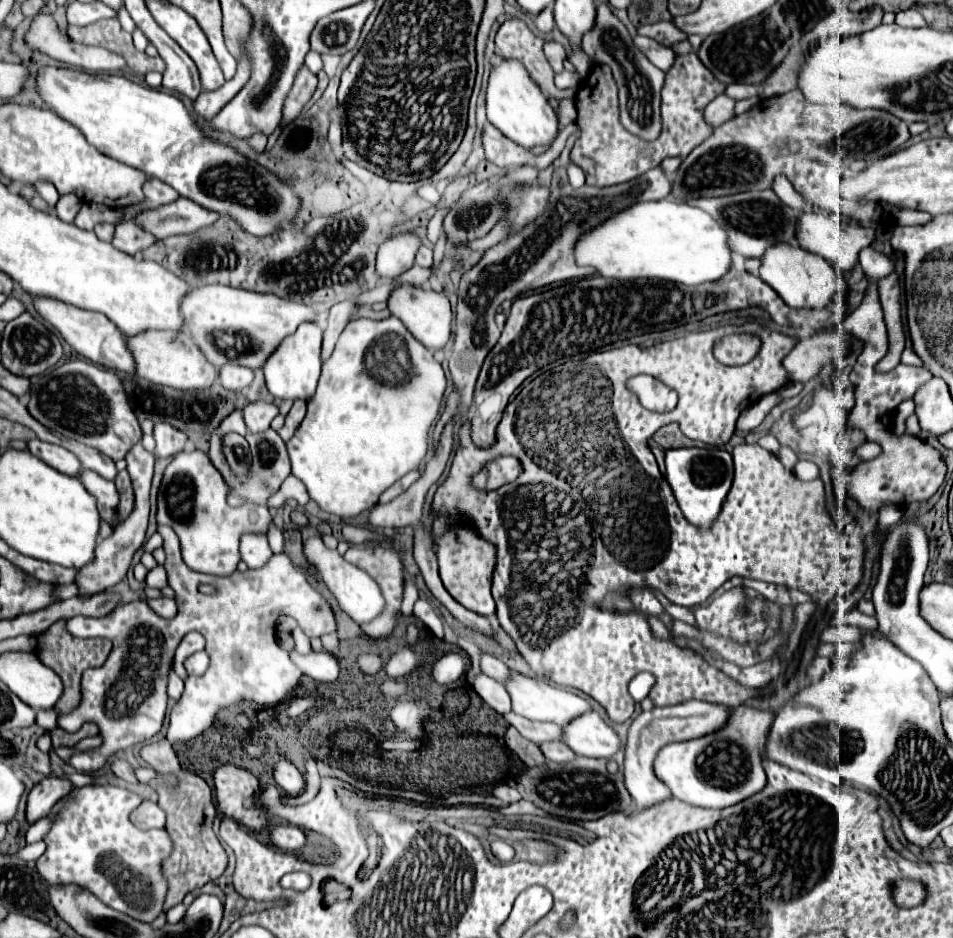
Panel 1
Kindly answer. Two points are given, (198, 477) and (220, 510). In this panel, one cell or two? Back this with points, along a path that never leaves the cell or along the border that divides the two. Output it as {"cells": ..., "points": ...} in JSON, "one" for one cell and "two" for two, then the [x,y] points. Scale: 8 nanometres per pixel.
{"cells":"one","points":[[215,506]]}

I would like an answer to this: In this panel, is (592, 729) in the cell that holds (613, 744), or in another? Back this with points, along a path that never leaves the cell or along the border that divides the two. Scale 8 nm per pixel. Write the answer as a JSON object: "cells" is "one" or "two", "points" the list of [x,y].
{"cells":"one","points":[[603,735]]}

